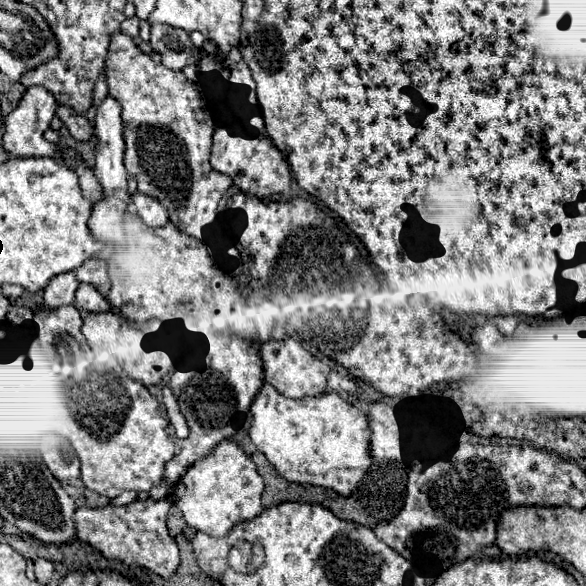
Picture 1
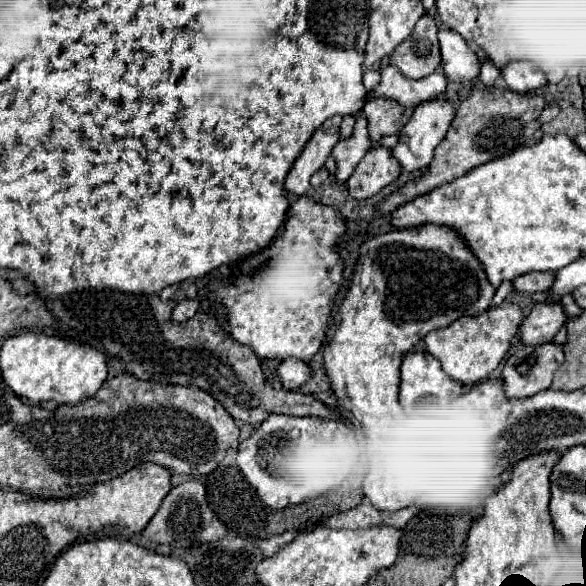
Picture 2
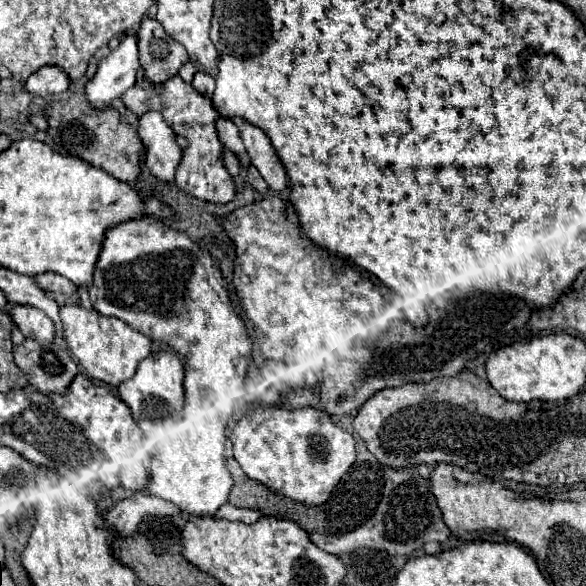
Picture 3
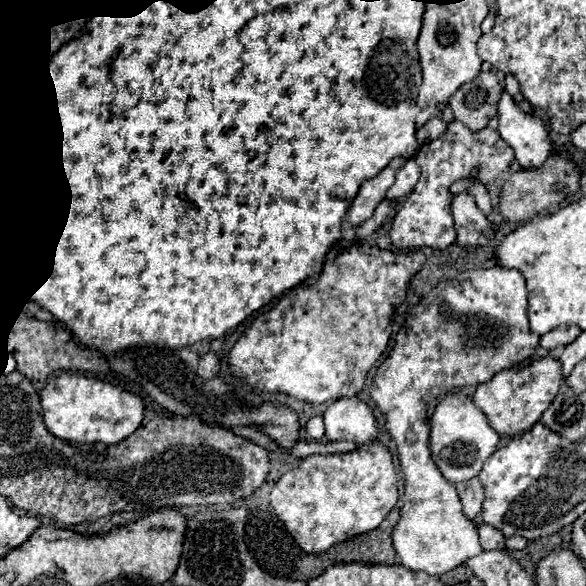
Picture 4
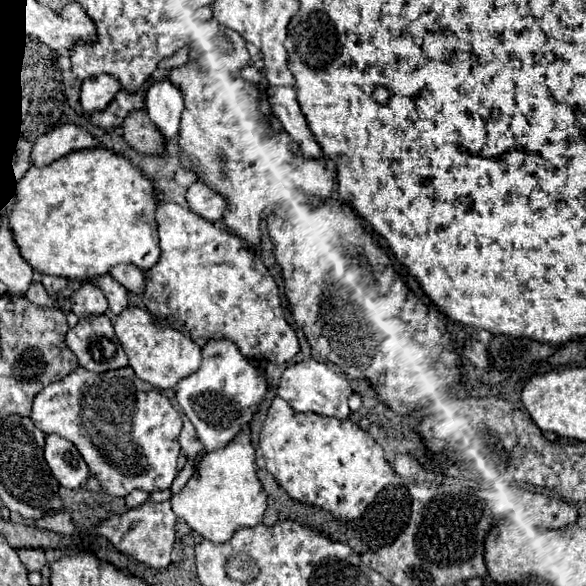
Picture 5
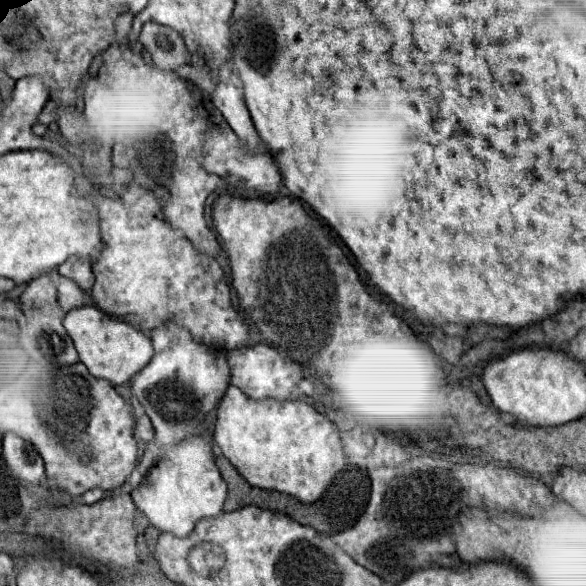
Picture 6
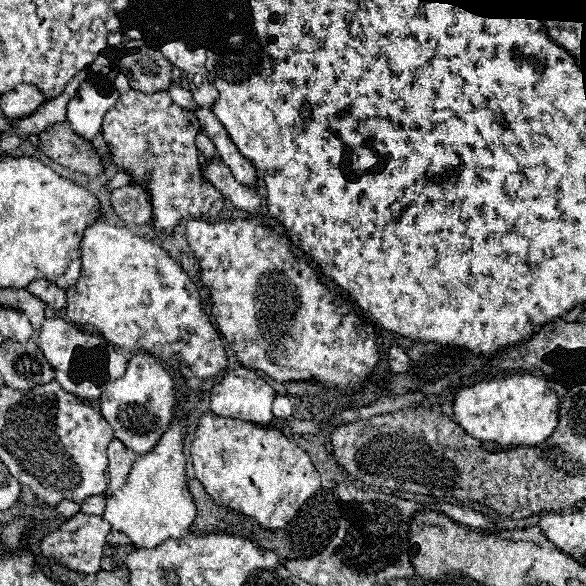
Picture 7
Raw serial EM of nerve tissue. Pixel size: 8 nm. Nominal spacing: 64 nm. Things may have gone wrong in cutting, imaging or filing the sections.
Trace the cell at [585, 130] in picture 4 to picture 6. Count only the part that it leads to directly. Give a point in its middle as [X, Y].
[13, 133]

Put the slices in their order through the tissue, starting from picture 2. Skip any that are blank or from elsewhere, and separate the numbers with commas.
2, 3, 4, 7, 5, 6, 1

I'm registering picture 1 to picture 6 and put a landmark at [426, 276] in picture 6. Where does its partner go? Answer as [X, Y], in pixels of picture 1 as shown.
[443, 274]

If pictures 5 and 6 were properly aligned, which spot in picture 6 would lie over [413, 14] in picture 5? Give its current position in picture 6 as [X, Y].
[350, 4]

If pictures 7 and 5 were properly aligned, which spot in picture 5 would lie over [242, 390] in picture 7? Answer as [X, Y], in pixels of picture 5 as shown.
[316, 383]

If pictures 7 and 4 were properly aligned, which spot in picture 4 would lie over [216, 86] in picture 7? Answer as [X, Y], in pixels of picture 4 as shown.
[405, 114]

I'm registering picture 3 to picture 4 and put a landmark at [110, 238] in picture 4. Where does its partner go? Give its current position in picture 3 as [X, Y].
[516, 205]

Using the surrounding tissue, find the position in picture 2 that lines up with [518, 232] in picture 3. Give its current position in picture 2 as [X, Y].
[62, 227]

